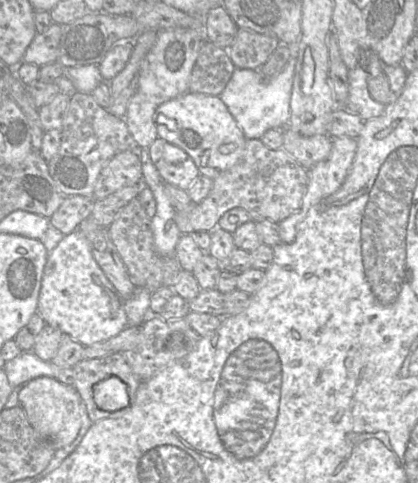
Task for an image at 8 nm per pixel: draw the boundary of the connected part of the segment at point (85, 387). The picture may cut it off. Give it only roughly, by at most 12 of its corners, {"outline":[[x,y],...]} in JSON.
{"outline":[[122,353],[84,359],[72,367],[74,388],[95,423],[124,410],[100,409],[95,385],[111,376],[128,389],[129,404],[141,383]]}

